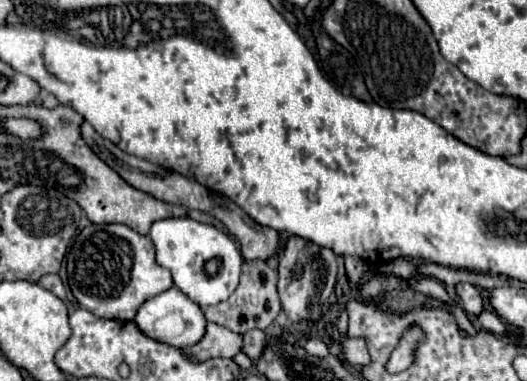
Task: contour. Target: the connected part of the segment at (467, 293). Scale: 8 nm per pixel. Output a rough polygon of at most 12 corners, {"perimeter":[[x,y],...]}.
{"perimeter":[[457,283],[455,291],[467,313],[479,315],[483,293],[471,283]]}

